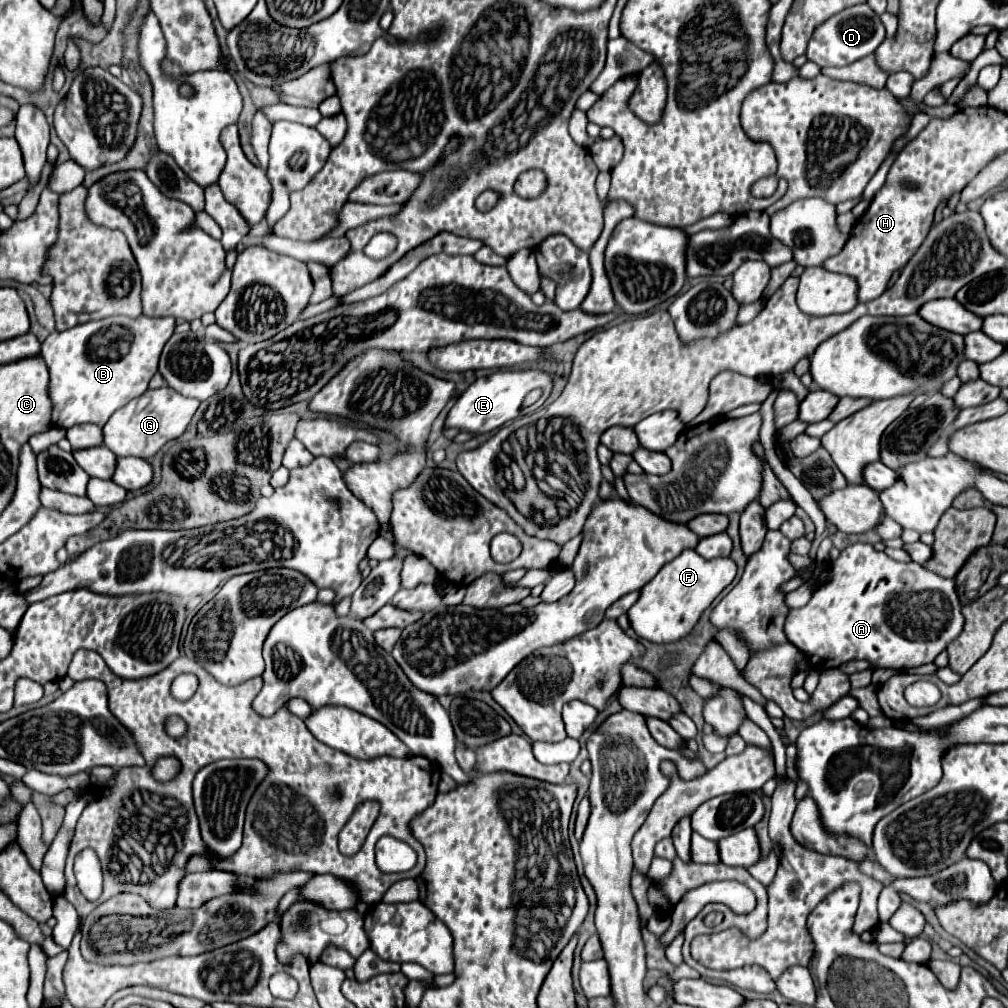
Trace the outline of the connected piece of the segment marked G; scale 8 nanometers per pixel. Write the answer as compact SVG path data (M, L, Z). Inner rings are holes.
M164 385L160 389L148 389L146 393L142 393L140 397L132 399L128 405L124 405L122 409L118 409L108 423L104 425L104 445L116 453L118 457L142 457L142 459L150 459L154 457L168 441L178 439L186 427L190 425L196 409L198 409L200 401L198 399L190 399L184 395L178 395L172 387Z

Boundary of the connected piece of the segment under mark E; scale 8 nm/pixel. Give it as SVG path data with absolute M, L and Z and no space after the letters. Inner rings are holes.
M526 369L526 371L498 371L492 373L488 377L480 377L476 379L452 405L452 409L448 411L446 419L444 419L444 427L454 427L460 431L468 431L472 435L480 435L480 433L488 433L494 431L498 427L502 427L504 423L522 417L522 415L530 415L534 413L538 407L542 407L542 403L548 399L552 391L552 379L550 375L538 371L538 369ZM540 389L542 395L536 403L532 405L524 405L524 399L530 391Z

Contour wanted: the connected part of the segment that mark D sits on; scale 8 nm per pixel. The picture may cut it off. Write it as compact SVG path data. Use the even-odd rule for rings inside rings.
M866 3L854 5L840 11L838 15L830 17L826 23L822 23L810 43L808 43L808 51L806 57L814 63L818 63L820 67L842 67L842 65L850 65L870 53L874 53L874 49L882 43L882 39L886 37L884 25L880 21L880 17L868 7Z

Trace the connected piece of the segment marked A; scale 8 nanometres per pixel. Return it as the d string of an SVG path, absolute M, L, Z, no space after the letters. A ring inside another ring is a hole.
M854 543L830 563L828 583L814 591L810 603L802 609L790 611L790 617L786 617L784 623L784 633L792 645L806 653L806 659L814 669L834 669L852 659L864 659L874 667L912 669L932 663L946 645L960 635L964 627L960 607L962 603L954 579L940 577L916 561L894 561L868 543Z

